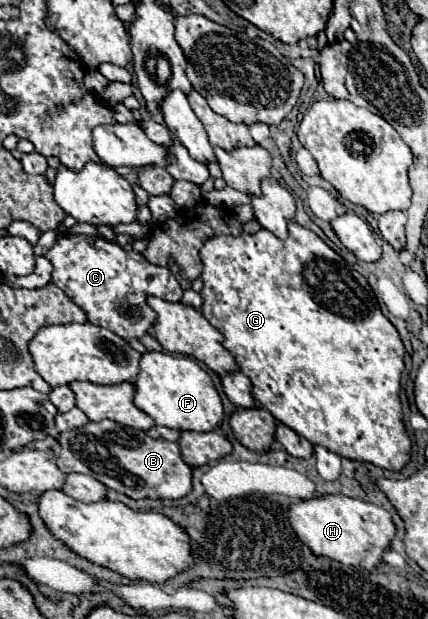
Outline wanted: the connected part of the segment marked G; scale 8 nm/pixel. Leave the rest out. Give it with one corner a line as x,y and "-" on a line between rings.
291,220
289,224
291,224
291,230
289,230
289,238
287,240
279,240
275,234
271,234
265,228
261,228
255,234
241,232
239,236
213,236
213,238
209,238
203,244
201,252
199,252
201,262
203,262
203,272
201,272
203,290
199,292
201,298
203,298
201,312
225,336
223,346
235,356
239,370
251,380
251,384
253,384
253,398
263,408
267,408
275,416
275,420
279,420
285,426
293,428
299,436
307,438
311,444
325,446
327,450
331,450
331,452
335,452
335,454
339,454
343,458
363,460
363,462
371,462
375,466
399,472
407,464
407,460
411,456
411,442
409,442
409,436
407,436
405,426
403,426
403,414
401,414
401,404
399,404
401,372
405,368
405,364
403,364
405,348
403,348
403,342
399,338
399,332
383,316
383,312
379,310
379,302
373,296
371,286
367,284
367,280
357,270
353,270
313,230
303,228
295,220

